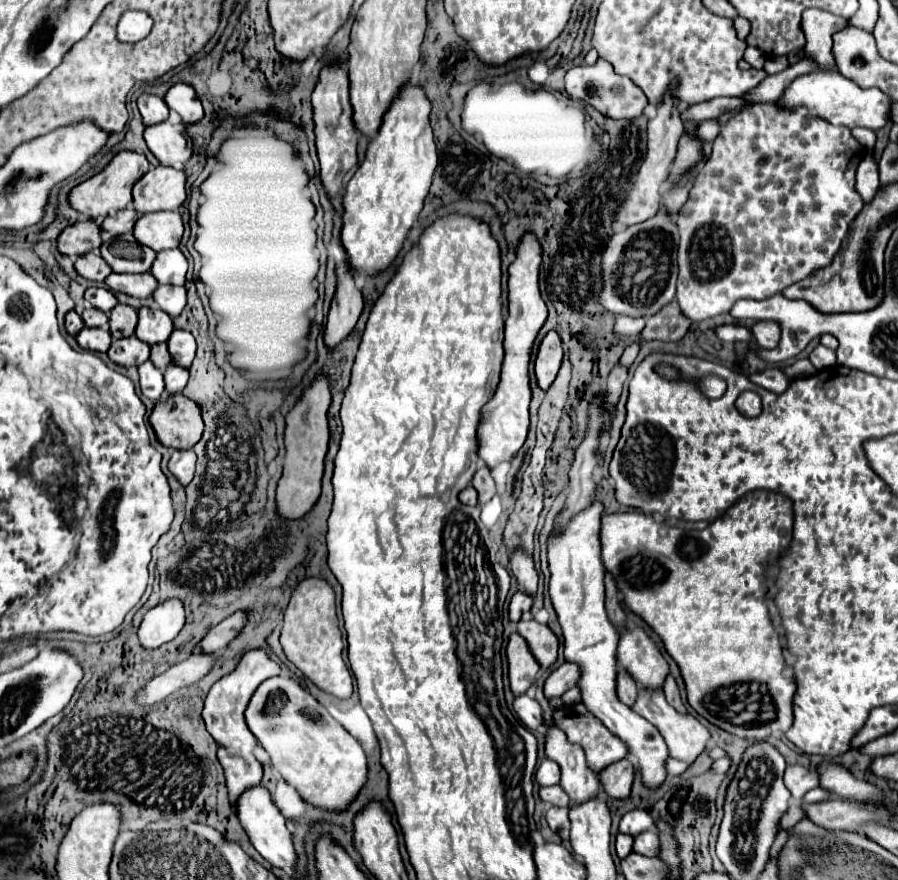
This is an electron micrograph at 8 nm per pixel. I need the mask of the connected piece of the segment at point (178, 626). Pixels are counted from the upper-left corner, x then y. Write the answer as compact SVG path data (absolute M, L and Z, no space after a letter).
M170 598L146 612L138 636L144 648L158 648L178 636L184 626L184 604L178 598Z

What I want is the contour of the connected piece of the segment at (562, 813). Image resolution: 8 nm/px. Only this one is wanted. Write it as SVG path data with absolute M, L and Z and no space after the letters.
M552 806L546 814L546 820L552 828L552 832L556 832L560 838L568 838L568 832L570 832L570 820L568 820L568 808L556 808Z

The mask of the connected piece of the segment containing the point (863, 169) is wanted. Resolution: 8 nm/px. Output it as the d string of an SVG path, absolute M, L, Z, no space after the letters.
M871 155L861 159L856 171L856 190L868 204L880 186L878 164Z

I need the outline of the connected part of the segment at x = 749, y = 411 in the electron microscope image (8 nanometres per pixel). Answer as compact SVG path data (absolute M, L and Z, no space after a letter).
M742 392L736 400L736 408L744 416L758 416L762 412L762 400L756 392Z

